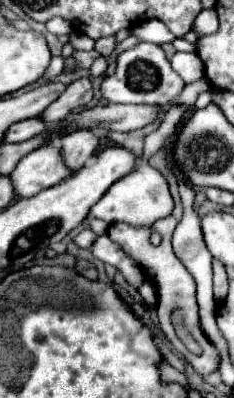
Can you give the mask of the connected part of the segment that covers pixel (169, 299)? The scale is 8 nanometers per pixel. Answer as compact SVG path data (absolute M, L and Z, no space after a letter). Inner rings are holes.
M168 215L168 217L164 217L164 219L158 219L158 221L154 223L154 227L132 227L132 225L128 225L128 223L112 223L110 229L108 229L108 237L110 237L112 241L116 241L128 255L132 255L132 257L140 263L140 267L144 269L146 277L156 285L156 289L158 289L158 307L156 307L156 311L158 311L160 329L164 331L164 335L170 339L170 343L178 349L178 353L180 353L182 357L186 357L188 363L190 363L200 375L210 375L210 373L214 373L214 371L218 369L218 351L216 351L216 347L210 343L210 339L206 337L206 333L204 333L202 327L200 327L198 303L196 303L196 281L192 279L190 271L176 259L176 255L174 255L174 251L172 251L170 239L172 239L172 233L174 233L174 229L176 229L176 223L178 223L178 221L176 221L172 215ZM152 231L158 231L158 233L162 235L162 243L160 243L158 247L150 245L150 241L148 241L148 237L150 237ZM176 309L182 311L182 317L184 317L184 323L186 323L188 331L190 331L192 337L202 345L202 355L190 353L190 351L186 349L186 345L178 339L178 335L176 335L176 331L174 331L174 327L172 327L172 321L170 321L170 313L176 311Z

